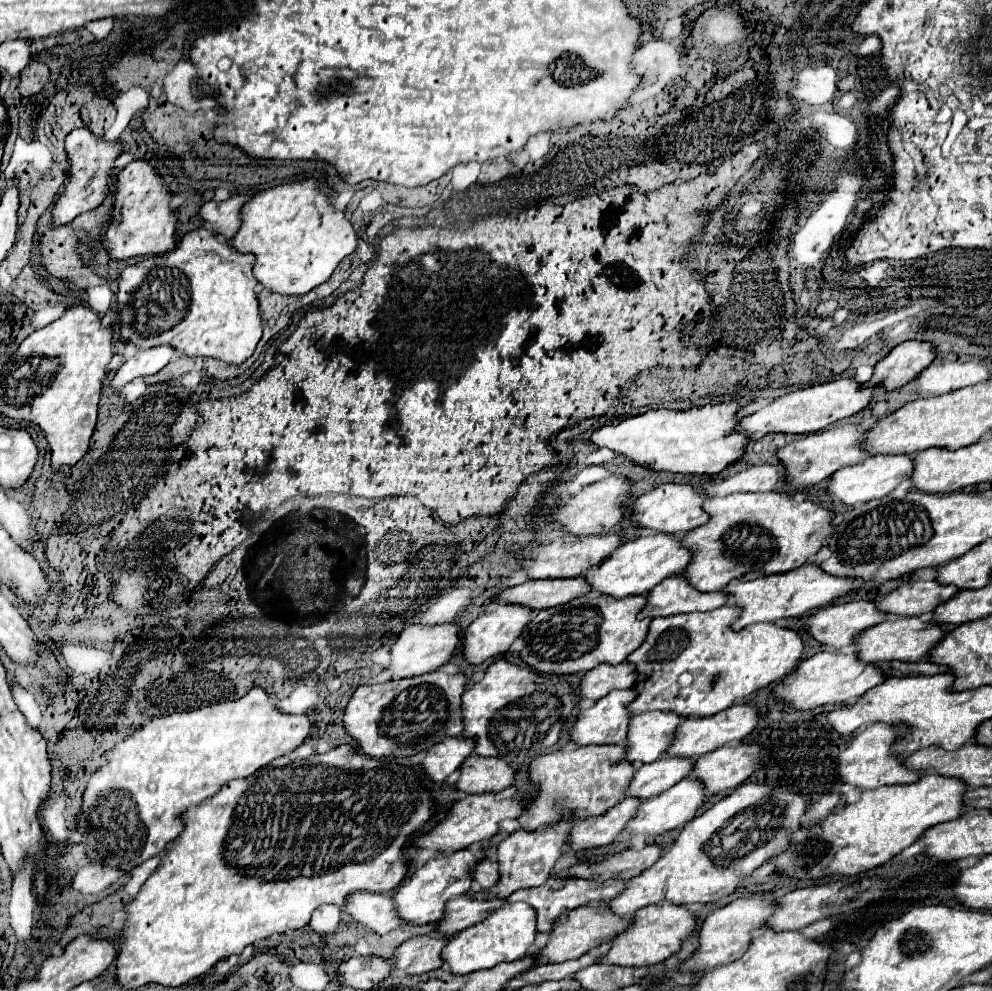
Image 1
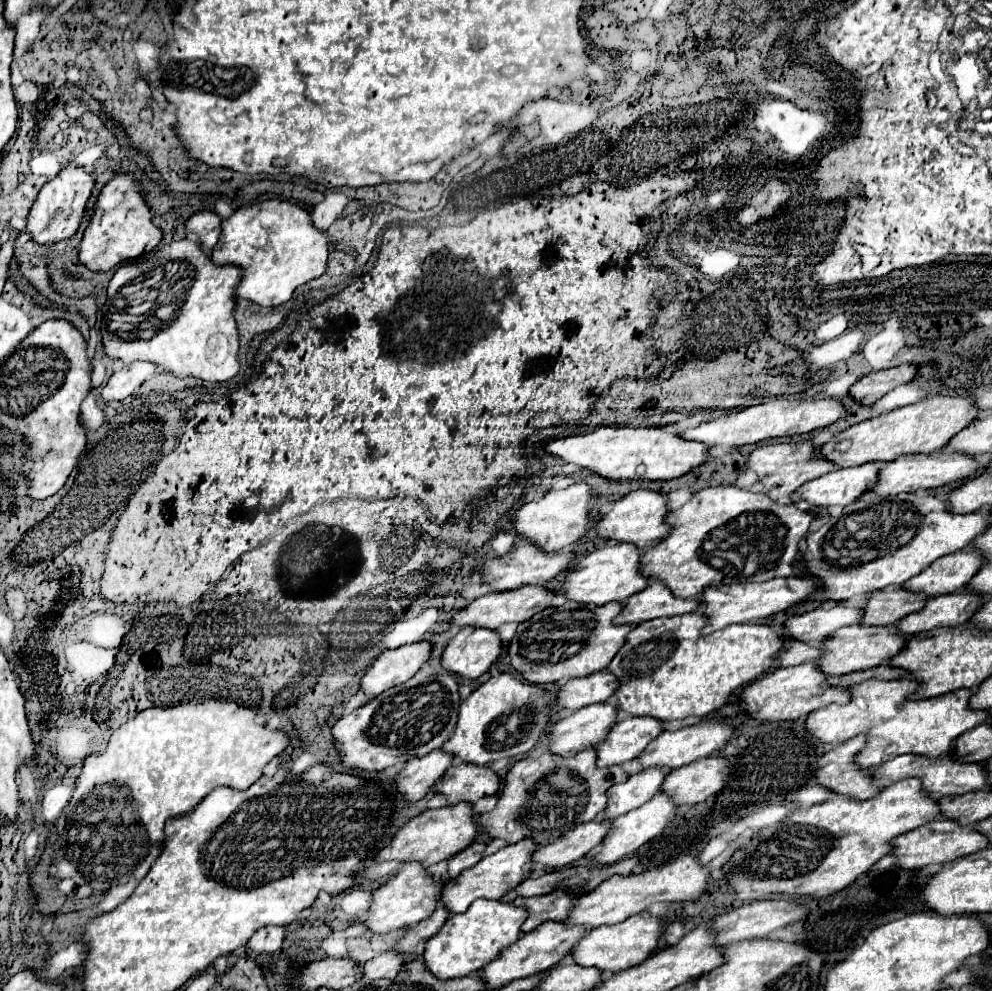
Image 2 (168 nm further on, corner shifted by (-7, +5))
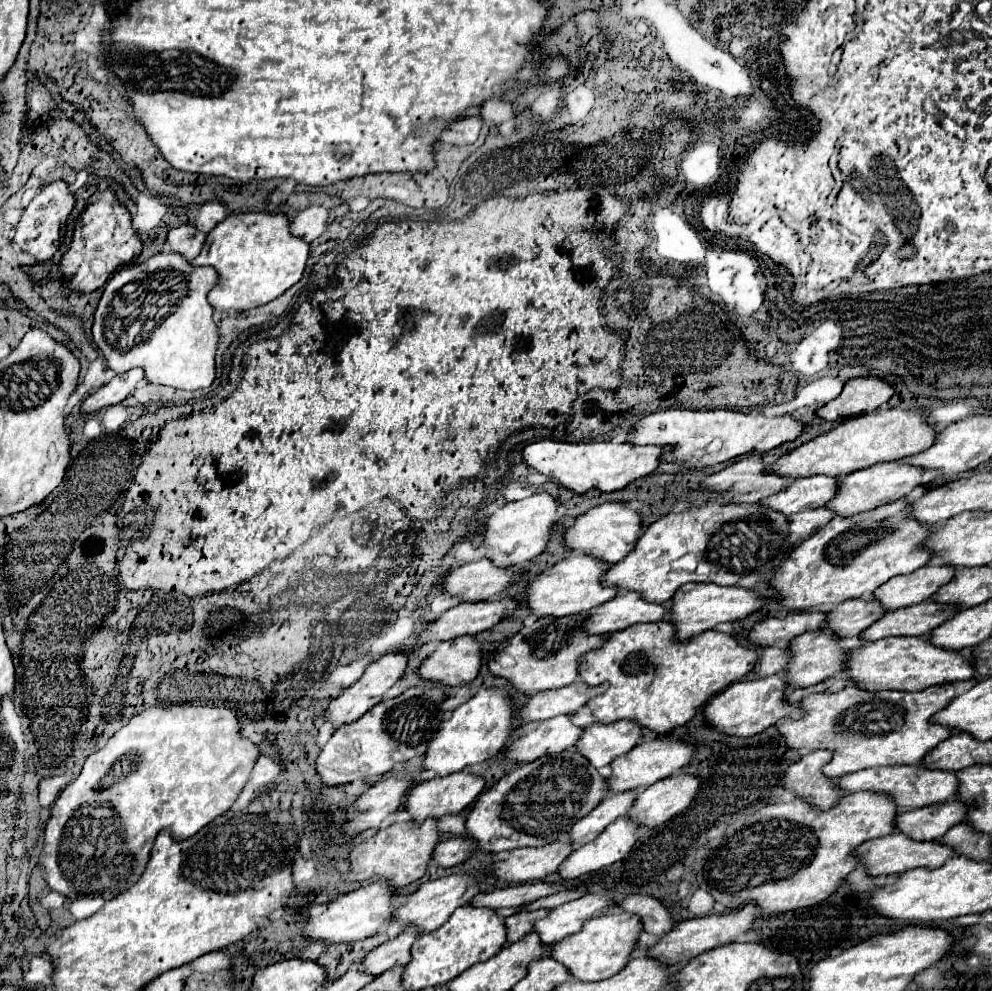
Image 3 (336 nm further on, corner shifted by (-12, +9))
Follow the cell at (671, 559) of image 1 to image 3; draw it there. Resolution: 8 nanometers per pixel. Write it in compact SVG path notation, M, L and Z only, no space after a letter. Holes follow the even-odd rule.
M571 553L571 557L559 561L555 567L547 569L543 575L531 581L527 589L527 605L531 611L539 617L551 615L551 617L565 617L575 615L583 611L591 611L593 607L607 603L613 599L619 589L617 587L605 587L601 579L605 577L605 571L609 571L611 563L601 563L601 559L593 559L585 553Z

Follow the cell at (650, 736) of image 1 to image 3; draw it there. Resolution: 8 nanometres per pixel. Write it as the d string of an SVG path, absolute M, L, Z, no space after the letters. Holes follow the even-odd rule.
M637 721L593 723L577 741L577 751L597 769L609 765L619 755L629 753L643 739L643 727Z

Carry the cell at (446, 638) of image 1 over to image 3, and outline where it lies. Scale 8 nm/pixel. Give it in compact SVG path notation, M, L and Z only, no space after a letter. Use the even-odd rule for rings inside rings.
M387 653L387 655L383 655L381 659L373 661L373 663L365 669L363 677L361 677L357 683L353 683L353 685L351 685L349 689L345 689L337 699L331 701L325 717L331 719L335 725L345 725L345 723L351 723L353 719L359 719L359 717L365 715L373 705L377 705L377 703L381 701L381 697L403 677L405 669L407 669L407 655L405 655L405 653Z

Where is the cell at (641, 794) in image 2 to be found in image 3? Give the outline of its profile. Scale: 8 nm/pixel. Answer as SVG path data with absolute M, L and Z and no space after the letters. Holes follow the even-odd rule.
M621 791L621 795L609 795L605 797L587 817L583 817L579 823L571 829L571 841L575 845L585 845L593 841L613 819L623 817L629 807L633 807L639 791Z

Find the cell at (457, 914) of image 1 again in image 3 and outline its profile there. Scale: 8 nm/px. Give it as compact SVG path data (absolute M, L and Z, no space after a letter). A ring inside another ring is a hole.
M409 927L409 931L403 931L395 939L389 939L383 945L379 945L377 949L369 951L367 957L365 957L365 961L363 961L365 971L369 971L371 975L381 975L381 973L389 971L395 965L409 963L411 945L415 943L415 939L419 935L421 933L417 929Z

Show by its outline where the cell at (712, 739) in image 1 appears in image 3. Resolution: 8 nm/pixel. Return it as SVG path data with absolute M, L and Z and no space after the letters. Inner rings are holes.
M655 739L655 741L643 741L639 743L633 751L629 751L627 755L621 755L619 759L615 759L611 763L611 775L609 775L609 787L611 791L627 791L627 789L639 789L639 787L649 787L659 779L677 775L677 771L681 767L685 767L689 763L689 759L693 759L693 755L697 755L697 747L689 747L689 743L681 743L677 739Z

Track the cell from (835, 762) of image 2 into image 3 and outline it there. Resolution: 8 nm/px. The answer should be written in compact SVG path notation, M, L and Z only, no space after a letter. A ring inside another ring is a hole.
M825 749L803 755L797 763L787 769L785 787L797 791L801 799L819 809L835 807L835 803L843 797L841 791L833 791L833 781L837 783L837 779L829 779L821 771L821 765L825 765L829 757L833 757L833 751Z

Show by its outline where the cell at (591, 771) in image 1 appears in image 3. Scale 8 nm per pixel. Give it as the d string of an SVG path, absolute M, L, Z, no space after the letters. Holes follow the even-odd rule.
M567 749L559 755L517 765L497 785L479 795L465 825L483 851L499 853L515 847L541 847L553 841L567 841L573 823L589 815L603 797L605 777L575 749Z

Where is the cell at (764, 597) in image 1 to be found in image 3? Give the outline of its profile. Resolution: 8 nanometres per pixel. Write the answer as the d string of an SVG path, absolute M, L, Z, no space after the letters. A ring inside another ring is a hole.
M687 583L675 593L675 597L671 601L669 621L673 621L677 625L677 639L685 641L685 639L697 637L697 635L717 627L719 623L745 619L747 615L761 609L767 601L769 601L767 597L755 593L753 589L743 589L737 585L721 587L715 583Z

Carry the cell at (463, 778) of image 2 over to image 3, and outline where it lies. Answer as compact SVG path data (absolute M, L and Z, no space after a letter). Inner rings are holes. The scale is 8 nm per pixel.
M469 771L449 773L445 777L435 777L415 785L405 799L405 809L411 813L411 819L417 821L423 821L427 817L443 817L447 813L459 813L465 807L469 807L481 795L483 789L485 789L485 779L479 775L473 775Z

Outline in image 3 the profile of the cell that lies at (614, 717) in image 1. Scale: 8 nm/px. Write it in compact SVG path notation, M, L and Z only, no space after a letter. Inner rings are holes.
M571 715L551 717L513 741L507 749L507 755L517 763L529 763L543 755L557 755L573 747L577 739L581 739L581 731L585 729L573 725Z

